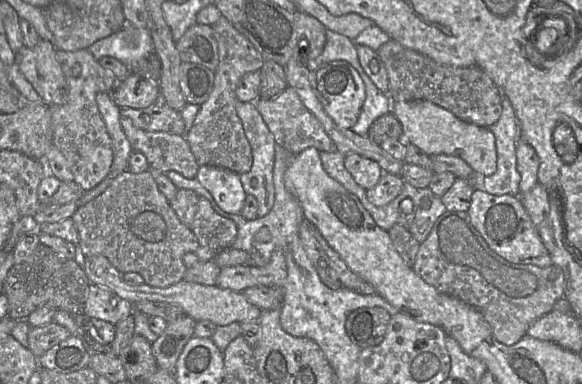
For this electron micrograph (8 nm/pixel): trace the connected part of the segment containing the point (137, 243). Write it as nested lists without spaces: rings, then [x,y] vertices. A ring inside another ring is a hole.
[[[129,171],[120,173],[113,178],[101,195],[79,207],[71,219],[78,233],[78,245],[47,234],[40,234],[40,244],[75,262],[79,262],[80,251],[84,257],[102,255],[121,274],[137,273],[144,279],[144,284],[154,288],[166,288],[183,280],[187,269],[183,256],[189,252],[194,253],[199,247],[195,235],[180,222],[165,196],[159,191],[149,171],[139,174]]]

